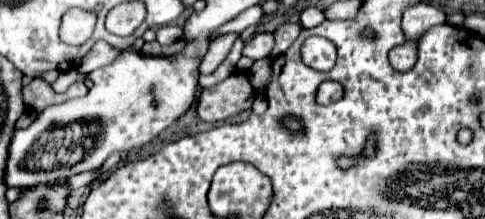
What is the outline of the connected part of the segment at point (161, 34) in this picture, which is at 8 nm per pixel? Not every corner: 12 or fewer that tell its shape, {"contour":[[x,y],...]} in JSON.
{"contour":[[180,26],[156,30],[158,44],[174,44],[182,38]]}

